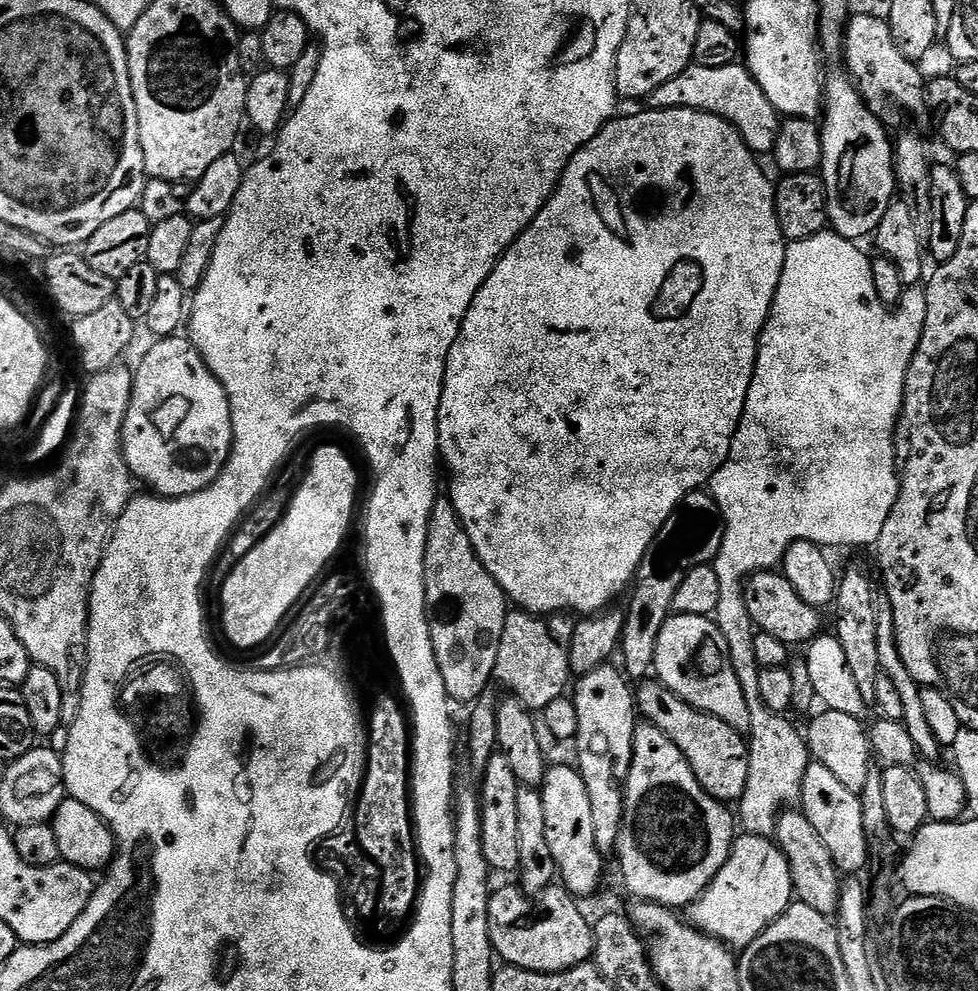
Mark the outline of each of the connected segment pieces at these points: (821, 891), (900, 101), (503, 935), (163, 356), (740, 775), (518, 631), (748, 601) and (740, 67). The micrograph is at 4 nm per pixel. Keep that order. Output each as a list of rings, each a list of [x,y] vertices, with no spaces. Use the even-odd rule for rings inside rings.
[[[791,811],[781,812],[776,823],[774,841],[789,863],[795,899],[810,906],[810,910],[818,910],[818,914],[829,918],[835,917],[836,908],[840,904],[842,873],[834,866],[834,858],[830,858],[830,850],[826,850],[822,838],[810,823],[810,818],[806,818],[803,811]]]
[[[860,12],[851,17],[848,23],[842,28],[842,57],[847,75],[853,81],[861,85],[868,84],[872,92],[881,92],[884,96],[889,96],[900,108],[905,108],[908,112],[920,116],[926,108],[926,79],[920,73],[921,65],[917,61],[906,58],[902,50],[894,42],[890,34],[890,26],[887,19],[876,16],[867,16]]]
[[[563,886],[546,888],[535,898],[515,887],[497,887],[490,898],[490,942],[505,965],[531,972],[565,972],[593,959],[593,925],[576,905],[577,897]]]
[[[183,335],[166,336],[155,341],[156,345],[145,354],[140,360],[140,365],[134,368],[132,377],[132,397],[130,404],[126,410],[126,418],[124,419],[124,429],[122,430],[122,442],[124,443],[124,457],[128,463],[128,469],[132,471],[133,477],[137,481],[140,480],[144,484],[149,484],[153,493],[159,494],[165,498],[174,496],[189,496],[195,492],[201,492],[206,486],[210,486],[210,482],[214,482],[214,478],[218,478],[218,474],[223,470],[224,465],[229,463],[230,454],[233,455],[232,447],[232,419],[230,418],[230,402],[226,398],[226,390],[218,382],[218,378],[206,366],[206,362],[198,354],[196,347],[192,345],[191,339],[185,338]]]
[[[645,679],[635,689],[639,715],[647,723],[662,730],[662,734],[666,734],[666,738],[670,738],[670,742],[674,742],[674,746],[682,750],[690,770],[694,770],[706,794],[721,802],[740,801],[746,790],[746,778],[750,774],[747,739],[726,726],[722,718],[714,718],[709,712],[700,712],[695,703],[687,704],[678,693],[671,692],[666,685],[652,679]]]
[[[523,610],[509,611],[502,626],[502,642],[498,642],[495,683],[500,683],[505,693],[515,696],[530,710],[550,706],[554,698],[565,695],[570,688],[568,676],[573,671],[568,650],[572,647],[573,627],[573,617],[568,614],[538,616]]]
[[[779,571],[753,572],[751,576],[747,577],[746,583],[743,585],[743,594],[743,611],[759,631],[774,634],[774,638],[778,638],[778,642],[782,642],[786,646],[792,646],[792,644],[804,646],[821,635],[821,609],[807,605]]]
[[[693,62],[686,70],[682,70],[682,74],[678,74],[678,78],[662,82],[662,86],[658,86],[658,90],[648,96],[646,104],[652,110],[693,108],[699,112],[709,112],[735,128],[744,139],[745,146],[756,154],[771,153],[778,142],[781,117],[774,106],[770,106],[770,98],[762,94],[762,86],[754,82],[747,67],[740,62],[730,66],[702,66]]]

